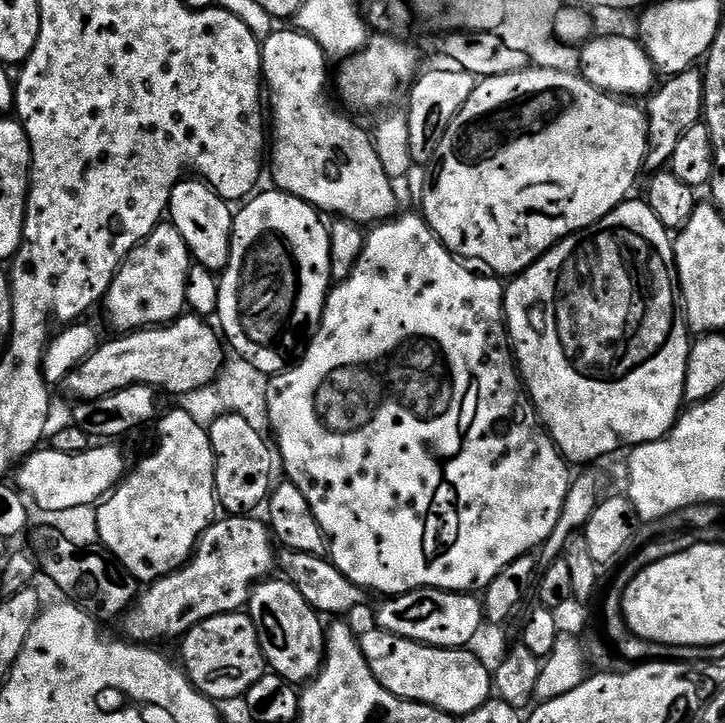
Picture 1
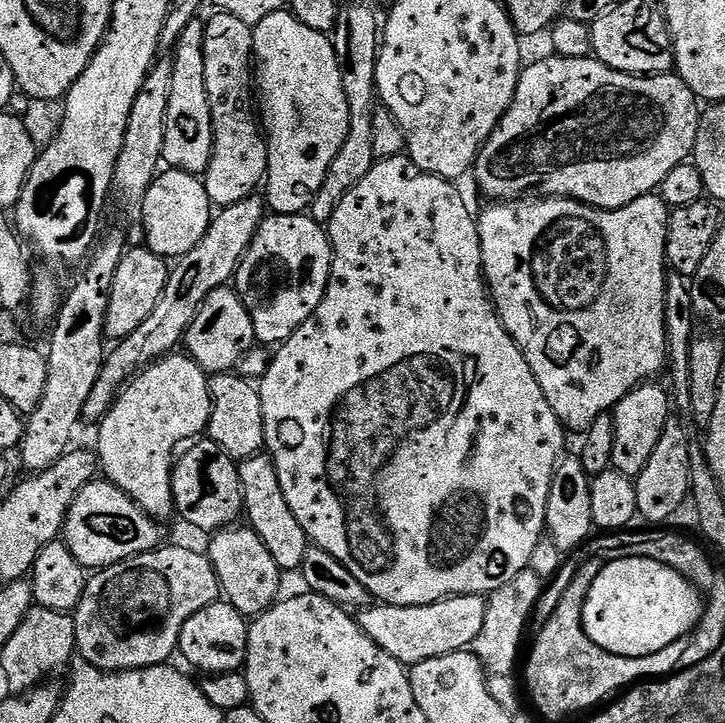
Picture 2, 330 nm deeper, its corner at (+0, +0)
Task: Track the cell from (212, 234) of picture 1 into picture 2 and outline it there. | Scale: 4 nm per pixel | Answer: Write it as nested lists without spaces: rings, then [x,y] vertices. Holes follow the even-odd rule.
[[[203,19],[192,20],[171,49],[170,100],[166,102],[163,163],[168,168],[188,171],[199,177],[209,171],[212,162],[212,111],[206,94],[206,60],[204,58]]]

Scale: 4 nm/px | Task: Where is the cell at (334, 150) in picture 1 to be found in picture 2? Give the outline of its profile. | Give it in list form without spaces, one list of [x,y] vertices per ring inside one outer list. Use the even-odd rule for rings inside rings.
[[[285,10],[262,18],[252,34],[254,57],[254,96],[258,101],[258,116],[268,141],[268,174],[262,185],[262,196],[267,207],[277,216],[298,216],[307,213],[312,199],[318,194],[330,162],[338,158],[342,142],[350,130],[350,106],[346,90],[342,90],[342,74],[334,54],[331,39],[310,26],[302,26],[291,11]]]

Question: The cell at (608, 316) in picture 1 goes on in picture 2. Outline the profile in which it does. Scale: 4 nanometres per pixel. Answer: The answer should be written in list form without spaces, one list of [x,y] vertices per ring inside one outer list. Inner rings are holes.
[[[658,194],[643,196],[621,208],[593,208],[591,204],[583,204],[580,200],[567,198],[525,198],[492,202],[487,206],[489,208],[484,213],[479,213],[478,223],[484,278],[496,315],[500,317],[505,330],[511,334],[514,342],[522,350],[530,370],[534,370],[534,378],[538,378],[538,386],[542,386],[542,394],[546,394],[546,402],[550,402],[550,410],[554,410],[554,414],[565,429],[572,431],[573,428],[579,434],[584,434],[595,419],[615,408],[617,402],[627,392],[632,392],[641,384],[656,378],[660,371],[662,373],[665,371],[668,347],[664,325],[664,298],[668,289],[668,276],[664,247],[670,209]]]

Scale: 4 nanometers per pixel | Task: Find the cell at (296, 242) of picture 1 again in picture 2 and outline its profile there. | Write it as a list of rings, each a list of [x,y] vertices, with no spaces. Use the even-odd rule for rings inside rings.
[[[269,215],[258,226],[236,268],[234,287],[254,322],[254,334],[264,346],[279,346],[318,310],[332,269],[332,243],[311,215]]]

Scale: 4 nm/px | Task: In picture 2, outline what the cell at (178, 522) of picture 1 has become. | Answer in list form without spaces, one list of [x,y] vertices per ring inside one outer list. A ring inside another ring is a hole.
[[[180,354],[161,356],[155,364],[125,384],[120,396],[112,403],[112,409],[99,421],[100,433],[94,445],[103,479],[118,486],[157,522],[165,522],[174,516],[174,457],[181,445],[195,441],[207,429],[212,409],[209,373],[202,371],[191,356],[176,355]]]

